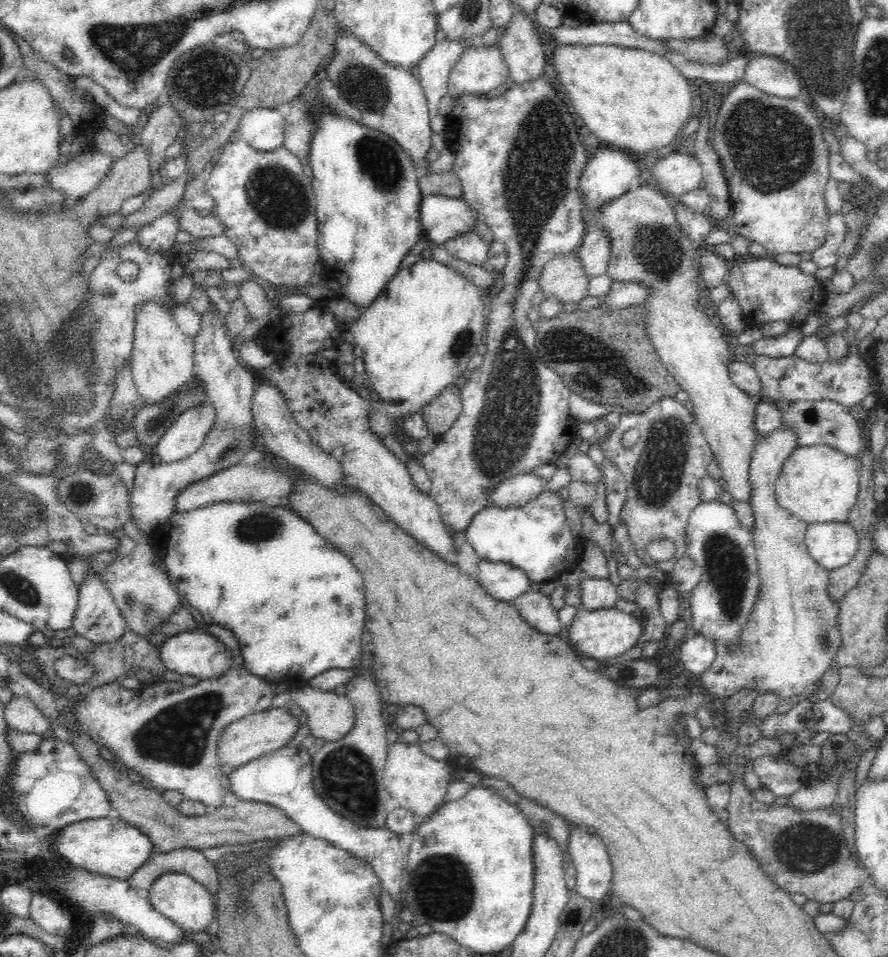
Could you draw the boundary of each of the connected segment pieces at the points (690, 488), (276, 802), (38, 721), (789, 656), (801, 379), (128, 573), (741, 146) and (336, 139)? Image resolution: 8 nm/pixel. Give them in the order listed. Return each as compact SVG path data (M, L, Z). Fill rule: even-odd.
M662 397L654 406L650 406L646 412L620 414L620 423L611 427L606 436L597 437L598 444L605 459L610 465L618 467L624 475L627 484L627 496L618 518L618 524L626 527L626 539L634 545L637 556L641 562L650 567L656 567L666 575L671 574L677 560L686 557L686 531L690 513L701 503L699 499L699 484L702 478L708 475L708 464L712 462L714 453L704 436L702 429L697 424L693 414L683 404L677 402L674 397ZM629 428L637 428L640 438L631 448L623 448L620 443L620 436ZM670 538L675 542L675 555L666 561L656 562L647 554L647 546L654 540Z
M281 747L249 764L228 770L226 786L240 801L271 804L294 820L303 832L327 840L358 857L360 861L368 863L376 873L383 891L389 894L400 908L405 892L402 888L402 876L404 876L406 860L400 849L400 835L386 828L359 828L331 810L313 790L311 763L310 754L304 747Z
M16 696L4 705L4 716L7 724L16 731L43 735L50 724L45 713L25 696Z
M776 429L760 438L753 447L752 458L748 464L748 479L752 489L748 502L754 515L751 533L754 537L761 584L758 600L750 613L747 625L741 632L743 651L730 653L722 645L716 645L715 661L700 675L700 680L702 689L713 701L722 701L746 686L755 688L760 693L773 692L780 699L790 696L801 696L806 699L809 694L818 690L816 682L822 678L826 670L833 667L832 660L842 646L837 619L839 606L830 599L826 591L829 571L818 565L807 552L804 538L809 524L784 510L778 504L775 495L782 464L797 447L796 435L788 429Z
M851 352L846 358L828 358L822 362L806 362L793 355L778 358L758 356L754 366L762 383L758 395L758 399L761 400L779 402L831 400L848 411L861 404L872 389L864 357Z
M129 520L122 529L134 541L134 551L129 556L118 557L109 567L106 567L103 570L103 578L107 580L107 587L111 590L113 601L126 621L126 630L148 638L151 633L161 632L162 624L182 607L180 602L182 595L172 584L166 571L156 564L155 547L151 536L139 532L135 524Z
M744 82L725 92L722 100L710 136L726 179L738 232L750 243L762 244L771 258L785 252L814 252L827 235L824 192L831 178L830 151L820 120L797 96L772 96Z
M325 106L316 114L308 156L317 200L320 256L325 260L328 274L342 285L339 295L344 295L358 307L368 307L399 272L402 258L408 255L408 250L422 238L418 221L418 204L423 195L418 186L420 171L411 156L393 138Z

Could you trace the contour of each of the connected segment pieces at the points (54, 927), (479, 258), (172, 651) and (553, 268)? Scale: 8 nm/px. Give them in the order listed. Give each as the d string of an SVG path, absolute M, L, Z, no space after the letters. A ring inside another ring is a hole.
M33 894L29 917L39 924L39 927L48 934L64 937L66 930L72 926L72 916L54 899Z
M468 230L460 236L446 240L443 244L456 258L468 262L474 266L481 266L488 258L488 243L476 234L474 230Z
M202 628L190 632L179 632L167 637L164 644L159 646L159 653L167 670L177 672L182 676L193 676L200 681L221 677L234 666L231 649Z
M576 251L564 253L548 261L539 279L539 288L548 296L558 298L563 304L578 303L587 296L589 277L584 273L582 261Z

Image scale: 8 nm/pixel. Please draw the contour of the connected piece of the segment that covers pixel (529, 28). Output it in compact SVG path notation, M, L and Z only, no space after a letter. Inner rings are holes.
M516 6L504 34L497 45L502 53L513 84L538 80L544 74L546 54L542 49L542 38L538 37L535 22Z

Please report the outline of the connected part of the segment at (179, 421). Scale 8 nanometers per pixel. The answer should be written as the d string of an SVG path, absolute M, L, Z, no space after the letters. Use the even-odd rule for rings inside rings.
M209 401L198 408L182 412L168 426L154 448L154 453L160 459L159 463L179 461L198 452L211 432L216 420L215 414L216 410Z

